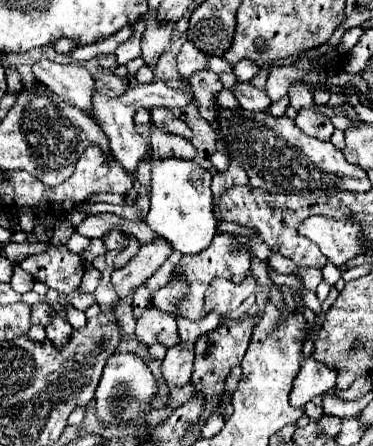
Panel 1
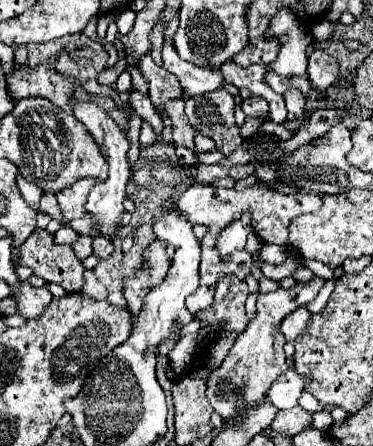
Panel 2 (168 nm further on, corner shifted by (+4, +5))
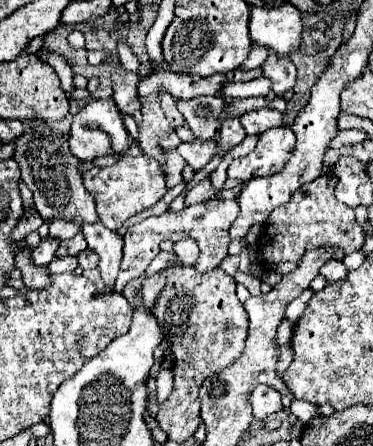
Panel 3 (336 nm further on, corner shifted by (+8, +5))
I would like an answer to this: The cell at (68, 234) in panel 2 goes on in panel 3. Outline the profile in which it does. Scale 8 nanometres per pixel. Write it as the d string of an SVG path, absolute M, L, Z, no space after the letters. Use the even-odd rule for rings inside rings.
M42 238L40 246L32 250L32 262L36 262L36 266L46 266L54 258L58 246L60 242L56 242L56 238Z

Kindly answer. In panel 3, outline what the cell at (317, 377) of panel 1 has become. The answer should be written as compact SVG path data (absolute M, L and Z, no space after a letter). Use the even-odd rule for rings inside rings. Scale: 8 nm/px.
M256 386L252 396L250 396L250 402L252 402L252 408L254 408L254 418L256 420L264 420L264 416L272 414L272 412L278 412L282 408L282 402L280 402L280 392L270 388L270 386Z

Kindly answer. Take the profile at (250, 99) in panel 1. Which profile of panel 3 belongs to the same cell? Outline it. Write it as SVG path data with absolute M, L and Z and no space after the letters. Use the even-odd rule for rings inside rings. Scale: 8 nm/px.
M262 108L262 110L256 110L256 112L246 112L242 118L240 118L244 130L248 136L254 136L254 134L262 134L264 130L270 130L270 128L278 128L282 126L282 114L276 112L276 110L270 110L270 108Z

